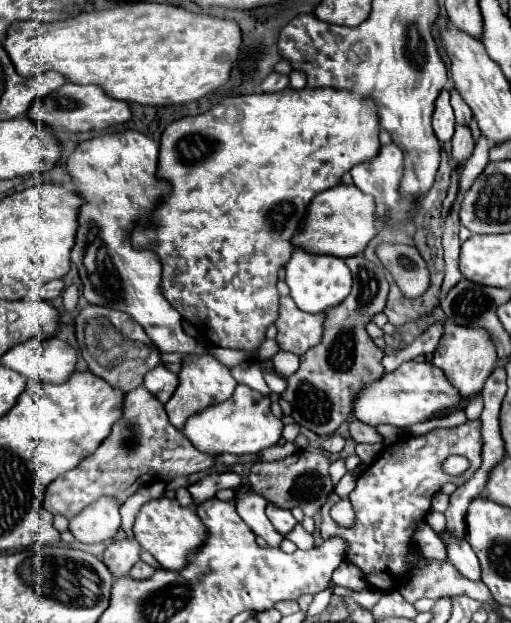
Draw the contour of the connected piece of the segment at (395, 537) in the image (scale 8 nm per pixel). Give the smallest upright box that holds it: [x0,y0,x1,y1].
[321,419,483,591]

